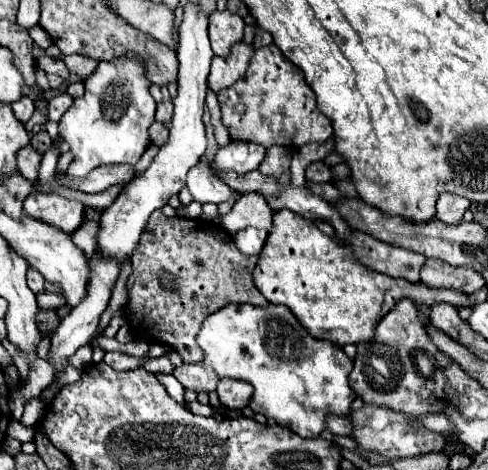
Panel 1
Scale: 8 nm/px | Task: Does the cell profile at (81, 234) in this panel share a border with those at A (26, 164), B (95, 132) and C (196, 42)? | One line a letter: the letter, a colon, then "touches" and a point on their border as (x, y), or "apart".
A: apart
B: apart
C: touches (95, 240)

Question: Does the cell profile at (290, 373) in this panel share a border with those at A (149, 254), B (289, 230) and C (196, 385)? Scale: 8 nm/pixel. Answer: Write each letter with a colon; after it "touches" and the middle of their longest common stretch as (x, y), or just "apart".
A: touches (216, 311)
B: touches (304, 327)
C: touches (211, 369)

